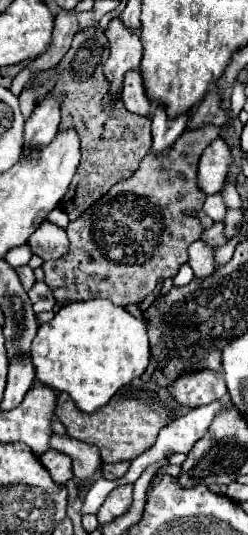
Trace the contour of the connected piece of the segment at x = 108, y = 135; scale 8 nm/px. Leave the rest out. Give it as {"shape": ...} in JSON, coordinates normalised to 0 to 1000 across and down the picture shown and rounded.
{"shape":[[[379,45],[298,67],[282,93],[210,131],[169,131],[129,150],[129,161],[161,161],[185,150],[226,146],[226,157],[194,179],[250,179],[250,228],[234,243],[306,243],[323,258],[331,299],[274,359],[242,374],[242,389],[274,400],[282,411],[323,407],[331,396],[347,396],[444,355],[444,348],[524,333],[613,269],[605,221],[516,209],[492,183],[452,179],[452,161],[411,135],[435,101],[435,71],[419,67],[403,45]]]}

